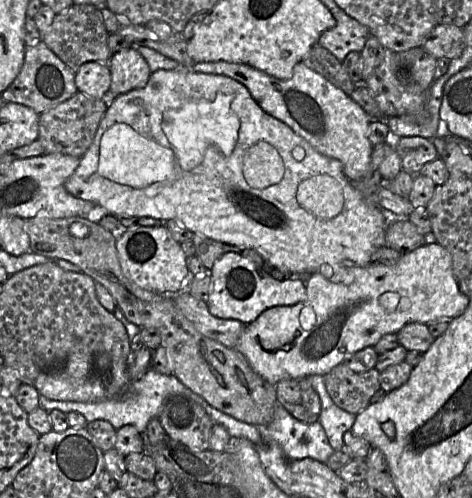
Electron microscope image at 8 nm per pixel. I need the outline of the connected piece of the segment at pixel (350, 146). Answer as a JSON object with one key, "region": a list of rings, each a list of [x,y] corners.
{"region":[[[227,61],[199,62],[187,68],[193,72],[224,75],[239,82],[247,88],[252,98],[267,114],[290,127],[320,154],[338,160],[350,182],[360,181],[366,177],[374,147],[367,137],[371,118],[349,95],[335,87],[320,74],[309,69],[302,62],[295,65],[293,76],[289,79],[278,79],[252,66]]]}

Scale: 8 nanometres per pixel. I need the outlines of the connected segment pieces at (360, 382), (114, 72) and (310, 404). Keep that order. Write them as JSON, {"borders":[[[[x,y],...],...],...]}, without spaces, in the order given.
{"borders":[[[[341,363],[324,375],[324,382],[333,402],[357,415],[371,404],[372,396],[380,390],[379,376],[377,369],[358,373]]],[[[134,47],[114,52],[106,64],[111,71],[110,90],[114,97],[145,87],[152,73],[144,57]]],[[[309,378],[285,379],[275,384],[277,403],[304,423],[318,422],[321,400]]]]}

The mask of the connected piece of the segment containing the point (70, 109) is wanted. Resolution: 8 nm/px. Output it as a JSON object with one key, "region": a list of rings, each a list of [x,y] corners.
{"region":[[[82,92],[51,107],[39,115],[39,137],[45,153],[62,153],[81,158],[97,132],[99,124],[108,108],[103,99],[88,96]]]}

